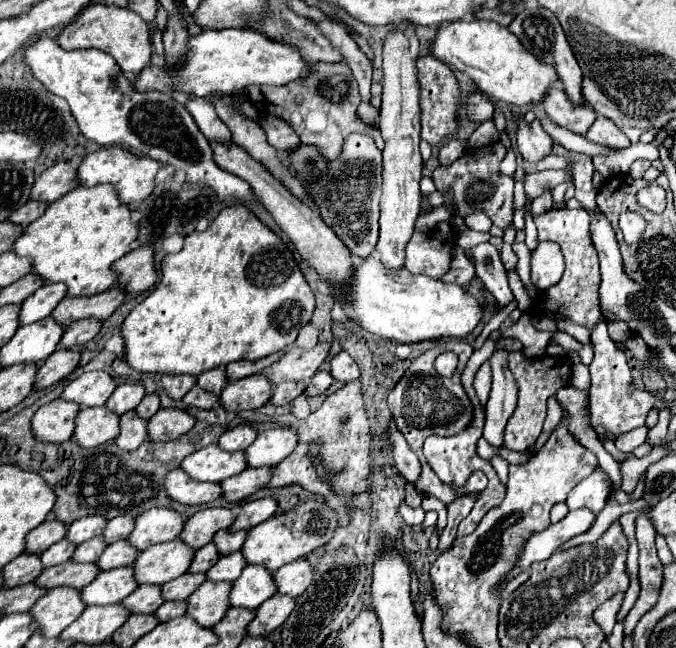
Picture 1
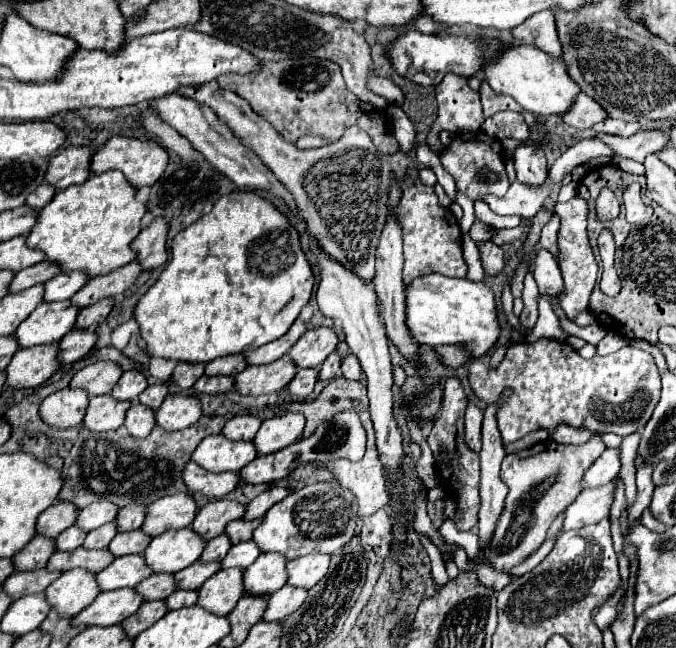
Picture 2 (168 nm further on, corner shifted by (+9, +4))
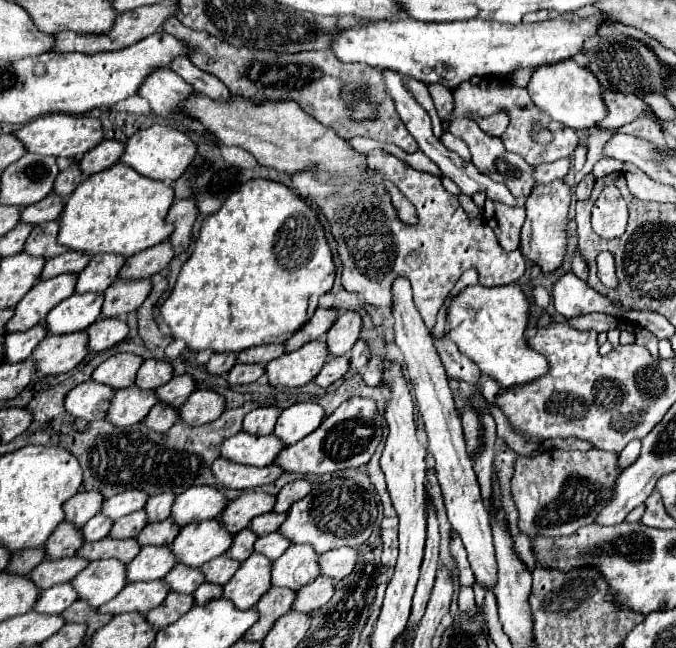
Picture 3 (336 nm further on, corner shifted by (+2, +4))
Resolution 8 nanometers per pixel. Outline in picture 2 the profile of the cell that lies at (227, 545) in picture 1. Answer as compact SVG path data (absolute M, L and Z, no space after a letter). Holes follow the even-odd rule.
M237 519L237 521L231 521L225 529L225 533L231 537L233 543L239 543L239 541L247 541L253 537L253 531L261 525L261 519L259 521L245 521L245 519Z

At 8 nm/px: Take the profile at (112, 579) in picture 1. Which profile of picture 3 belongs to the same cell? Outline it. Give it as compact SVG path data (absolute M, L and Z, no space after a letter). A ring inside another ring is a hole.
M142 547L138 557L126 565L126 579L130 583L162 579L174 565L176 559L168 547Z

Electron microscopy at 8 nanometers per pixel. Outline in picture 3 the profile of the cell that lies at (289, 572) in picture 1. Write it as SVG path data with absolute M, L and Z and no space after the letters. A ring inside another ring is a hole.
M340 547L334 551L326 551L318 557L318 565L320 565L320 575L330 577L334 581L346 577L356 563L356 549L352 547Z

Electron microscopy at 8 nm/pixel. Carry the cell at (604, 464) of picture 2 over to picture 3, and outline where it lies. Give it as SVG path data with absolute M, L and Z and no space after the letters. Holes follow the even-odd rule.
M634 439L618 453L618 467L626 469L628 465L632 465L636 461L638 453L640 453L640 439Z

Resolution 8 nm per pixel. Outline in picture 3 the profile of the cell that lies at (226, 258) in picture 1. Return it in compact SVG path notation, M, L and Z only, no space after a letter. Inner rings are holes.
M252 179L252 181L244 183L236 193L232 193L214 215L210 215L202 221L200 235L194 243L194 251L188 257L188 261L182 265L172 293L162 303L160 317L170 327L172 337L184 339L186 347L192 351L210 349L214 353L240 353L240 351L256 347L256 345L284 343L288 337L292 337L292 333L296 333L308 321L310 303L316 303L320 295L324 295L332 289L334 275L336 275L336 267L334 267L332 253L330 253L330 247L326 243L326 237L324 237L324 229L318 223L318 213L310 205L306 205L296 193L292 193L288 187L284 187L282 183L274 183L274 181L266 181L266 179Z

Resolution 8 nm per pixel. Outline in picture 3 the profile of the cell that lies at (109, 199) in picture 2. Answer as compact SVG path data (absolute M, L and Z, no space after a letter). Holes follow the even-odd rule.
M124 163L90 175L64 203L60 215L58 243L72 251L88 253L90 257L98 253L114 253L122 257L136 255L152 245L168 239L172 225L164 223L164 217L174 199L170 185L162 181L152 181Z

